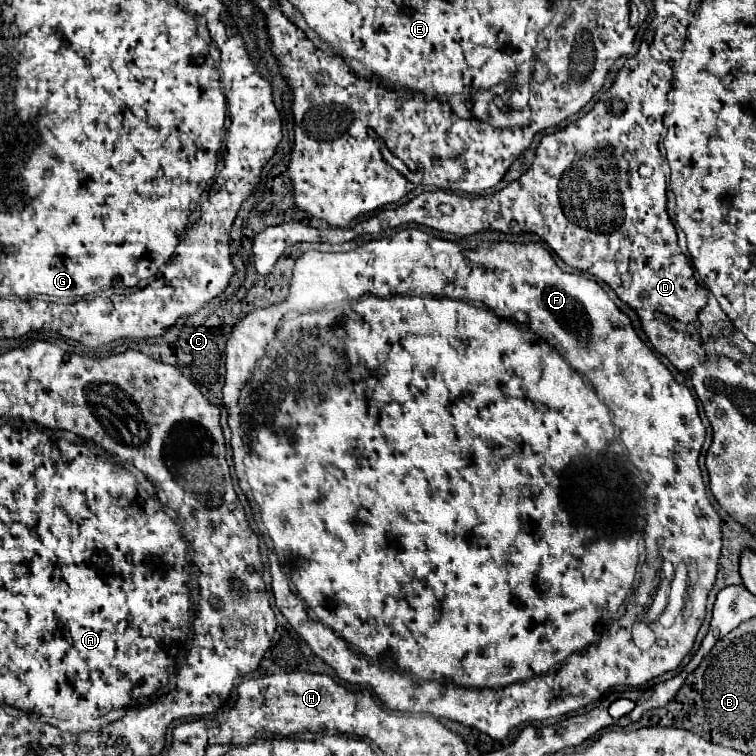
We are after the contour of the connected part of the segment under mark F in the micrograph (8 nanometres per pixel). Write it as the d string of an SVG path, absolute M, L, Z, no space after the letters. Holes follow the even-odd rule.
M406 228L406 230L402 230L402 232L396 232L392 238L370 240L368 244L364 244L364 246L360 246L360 248L356 248L356 250L350 250L350 252L318 252L318 250L310 250L310 252L302 254L302 256L296 260L288 298L286 298L282 304L276 304L276 306L270 306L270 308L264 308L264 310L252 310L242 322L238 322L238 324L232 328L232 334L230 334L228 342L226 342L226 384L224 384L224 390L222 390L222 392L224 392L222 402L224 402L226 408L238 408L238 392L240 392L242 388L244 388L242 398L240 398L242 415L240 417L228 417L228 425L231 419L234 421L234 424L235 421L239 421L240 429L243 433L242 439L248 446L243 464L250 486L250 493L245 494L242 489L241 491L244 494L244 499L246 498L247 502L249 502L254 521L258 527L258 532L263 536L268 547L268 553L270 551L268 558L270 558L270 574L272 574L274 602L276 602L276 606L280 608L280 612L286 616L286 620L292 624L292 628L308 642L308 646L312 648L312 652L314 652L316 656L320 656L326 664L330 664L342 680L352 682L352 684L370 686L370 688L378 694L378 698L382 700L382 704L384 704L386 708L398 710L398 712L412 712L412 714L424 714L424 712L426 712L426 714L432 714L432 716L436 716L436 718L456 720L456 722L460 722L460 724L464 724L464 726L476 728L476 730L488 734L488 736L494 738L494 740L504 740L504 738L508 736L508 732L510 732L514 726L522 724L522 722L546 720L546 718L564 716L564 714L568 714L568 712L574 712L574 710L578 710L578 708L584 708L584 706L596 702L596 700L598 700L608 688L612 688L612 686L640 686L640 684L644 684L644 682L648 682L648 680L652 680L652 678L656 678L656 676L660 676L660 674L664 674L664 672L676 670L678 664L682 662L682 658L692 650L694 640L696 640L696 634L698 634L698 630L700 630L700 626L702 626L702 622L704 622L704 616L706 616L706 598L708 598L708 592L712 590L714 580L716 580L718 558L720 558L720 548L722 548L722 534L720 534L720 524L722 524L722 522L720 522L716 510L712 508L712 504L710 504L708 498L706 498L704 478L702 478L702 472L700 472L700 468L698 468L698 456L700 456L700 448L702 448L702 444L704 444L704 434L706 434L706 428L704 428L704 424L702 424L702 420L700 420L700 416L698 416L698 406L696 406L696 402L694 402L690 390L684 388L684 386L680 386L680 384L672 378L670 370L658 360L658 356L638 338L638 334L634 332L634 328L632 328L628 316L618 310L618 306L614 304L614 300L610 300L610 296L604 292L604 288L602 288L596 280L592 280L592 278L562 272L562 270L556 266L556 262L552 260L550 252L544 250L540 244L534 244L534 242L532 242L532 244L496 242L496 244L490 244L490 246L480 246L480 248L476 248L476 250L470 252L470 250L464 250L458 242L448 242L448 240L434 238L434 236L426 234L426 232L420 230L420 228ZM468 302L482 302L482 304L486 304L486 308L498 312L498 316L504 318L504 320L500 320L494 312L490 312L490 310L486 310L486 308L476 308L476 306L468 304ZM642 476L644 476L644 482L646 482L646 490L644 490L646 504L642 504ZM642 528L644 528L646 556L650 556L650 558L662 558L662 560L670 561L672 564L676 564L676 562L682 560L682 562L688 566L690 580L692 580L692 582L690 582L688 600L686 600L686 608L684 608L682 614L676 618L676 622L674 622L670 628L662 628L662 626L658 626L658 624L652 624L652 630L654 630L654 634L656 634L656 644L654 644L650 650L640 650L640 648L636 648L636 644L632 642L632 632L630 632L630 630L632 630L632 624L634 624L634 620L636 620L632 614L624 614L626 620L614 620L614 622L610 622L606 627L596 628L600 622L608 622L608 620L618 612L618 608L626 602L626 596L628 596L628 592L630 592L630 588L632 588L632 584L634 584L634 576L636 576L638 542L626 542L624 536L634 534L634 532L636 532L636 534L642 534ZM336 632L338 632L350 646L358 648L358 652L362 652L370 662L380 662L380 664L384 664L386 670L382 670L382 666L370 664L362 654L350 650L348 644L346 644Z

